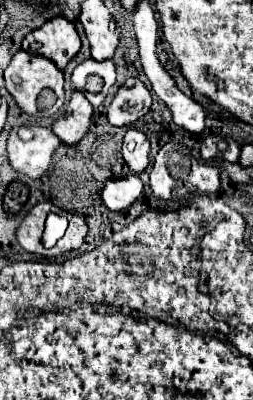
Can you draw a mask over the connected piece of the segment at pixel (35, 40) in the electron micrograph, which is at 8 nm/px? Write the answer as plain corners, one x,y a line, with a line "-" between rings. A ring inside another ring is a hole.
54,17
40,29
28,33
22,41
22,49
32,55
42,55
54,61
58,69
64,69
68,61
80,51
80,37
72,21

